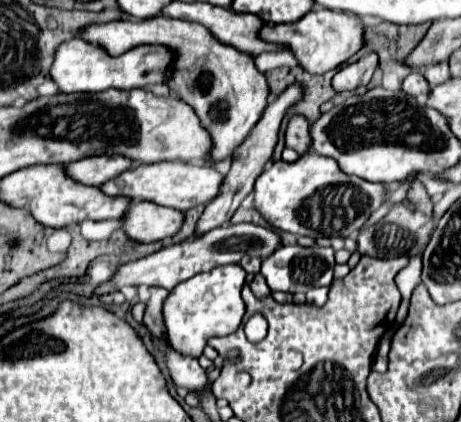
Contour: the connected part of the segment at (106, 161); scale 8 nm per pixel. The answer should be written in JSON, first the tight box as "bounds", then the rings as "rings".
{"bounds":[65,156,133,186],"rings":[[[89,156],[83,160],[75,160],[65,164],[65,174],[81,184],[99,186],[105,180],[119,176],[123,170],[131,168],[133,162],[125,160],[125,156]]]}

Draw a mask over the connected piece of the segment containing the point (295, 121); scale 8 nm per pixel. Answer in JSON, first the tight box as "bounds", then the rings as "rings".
{"bounds":[285,114,311,154],"rings":[[[295,114],[289,118],[285,128],[285,146],[297,150],[299,154],[305,154],[309,150],[311,138],[309,138],[309,122],[307,118]]]}

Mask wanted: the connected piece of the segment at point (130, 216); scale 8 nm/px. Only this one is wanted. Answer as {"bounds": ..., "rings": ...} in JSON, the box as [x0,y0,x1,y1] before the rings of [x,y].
{"bounds":[123,202,183,242],"rings":[[[131,202],[123,216],[123,232],[135,242],[171,238],[183,224],[183,212],[153,202]]]}

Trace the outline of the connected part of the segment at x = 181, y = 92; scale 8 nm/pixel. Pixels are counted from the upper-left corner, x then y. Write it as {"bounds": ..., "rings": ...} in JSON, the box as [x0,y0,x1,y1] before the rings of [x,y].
{"bounds":[75,16,269,166],"rings":[[[153,16],[141,22],[113,20],[107,24],[87,24],[79,32],[75,32],[75,38],[97,44],[111,56],[119,56],[139,44],[169,48],[173,52],[173,60],[169,64],[167,86],[171,92],[175,92],[179,100],[183,100],[197,112],[201,126],[209,132],[213,142],[209,150],[211,166],[217,166],[219,162],[233,156],[235,148],[243,144],[243,140],[249,136],[249,132],[267,108],[269,84],[267,78],[255,68],[251,54],[221,44],[201,24],[167,16]]]}

